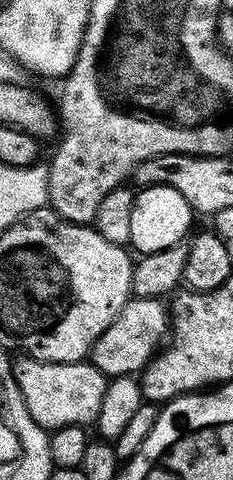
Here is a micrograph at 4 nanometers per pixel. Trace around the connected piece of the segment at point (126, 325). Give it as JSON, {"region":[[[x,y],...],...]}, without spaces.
{"region":[[[130,298],[115,322],[99,334],[91,353],[91,362],[106,378],[140,373],[157,355],[171,328],[170,309],[161,304],[164,303],[157,298]]]}

